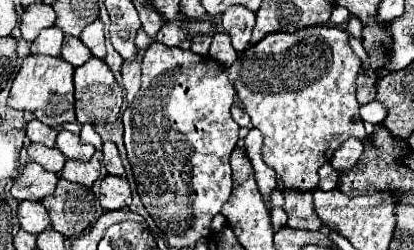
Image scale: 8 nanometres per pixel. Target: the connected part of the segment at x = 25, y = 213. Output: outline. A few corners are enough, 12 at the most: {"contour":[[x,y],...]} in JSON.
{"contour":[[21,202],[17,208],[19,226],[39,234],[49,226],[41,202]]}

